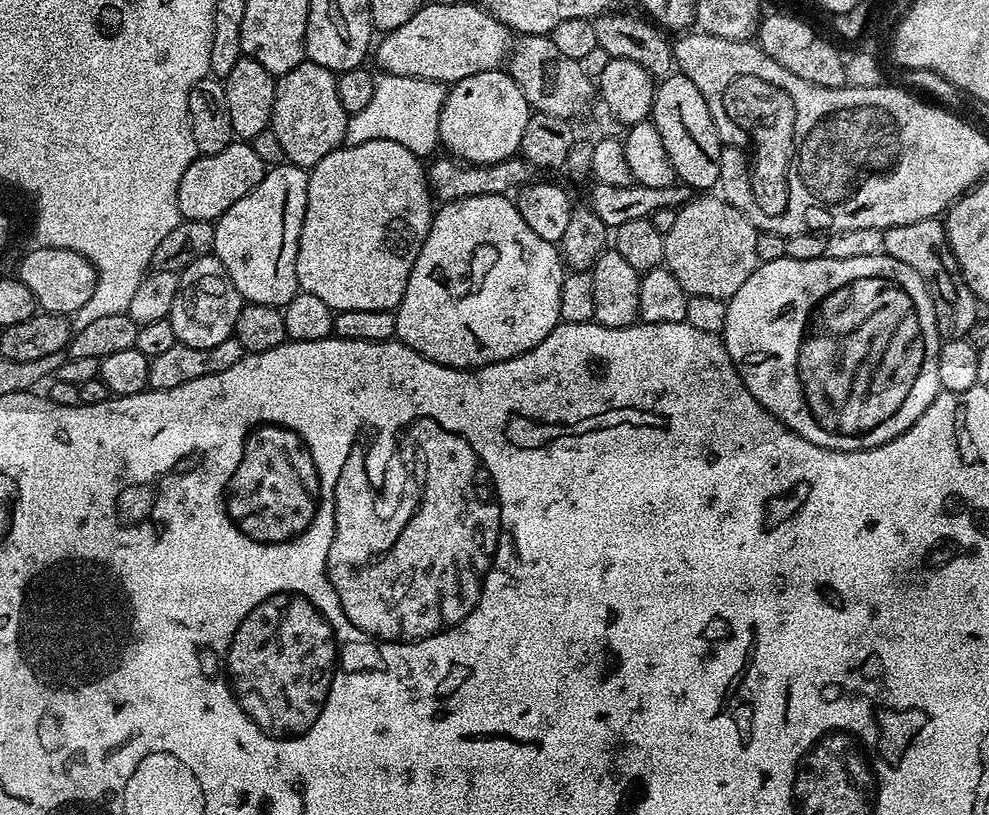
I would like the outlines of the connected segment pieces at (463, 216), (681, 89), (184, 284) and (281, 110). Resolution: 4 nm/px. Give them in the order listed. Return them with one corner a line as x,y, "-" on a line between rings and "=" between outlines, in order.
482,194
465,200
449,200
441,203
435,209
432,225
426,234
426,242
410,270
410,278
406,282
406,290
402,294
402,302
394,310
396,313
395,339
405,344
407,348
413,348
418,355
447,368
471,370
509,360
526,350
534,350
534,346
538,346
538,342
542,342
542,338
546,338
546,334
553,332
556,325
561,323
558,294
562,290
565,275
566,268
562,263
557,245
538,238
538,234
534,234
534,230
530,230
530,226
526,226
522,214
518,214
515,203
507,195
=
669,74
663,77
656,84
650,119
658,134
662,134
662,146
666,146
666,154
670,154
677,181
693,190
715,189
720,179
722,145
710,114
710,106
706,106
706,98
702,98
702,90
698,90
698,86
694,86
694,82
685,76
=
214,254
202,256
186,266
179,277
178,294
174,294
174,306
170,306
167,318
177,341
195,348
209,348
233,339
238,314
246,301
230,282
220,259
=
305,59
294,70
276,80
276,93
272,107
270,130
278,134
278,143
284,151
287,163
311,170
326,154
330,154
345,143
349,113
342,110
336,93
337,73

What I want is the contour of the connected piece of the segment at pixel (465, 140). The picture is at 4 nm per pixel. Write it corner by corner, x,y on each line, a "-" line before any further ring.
497,70
494,72
483,72
482,74
474,74
470,78
462,78
456,84
451,85
447,89
444,105
442,106
442,112
440,114
440,133
438,135
439,143
442,148
445,148
449,157
455,158
457,161
463,162
468,166
479,166
481,164
497,164
503,160
513,159
519,153
520,143
522,142
522,134
526,130
526,122
530,115
530,109
526,98
522,98
522,90
518,90
518,86
512,78
507,74
507,71

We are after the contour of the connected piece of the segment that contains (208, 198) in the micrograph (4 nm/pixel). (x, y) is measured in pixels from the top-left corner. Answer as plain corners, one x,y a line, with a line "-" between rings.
233,142
226,150
218,150
218,154
209,156
197,155
196,160
182,174
182,182
178,186
178,206
181,217
185,220
205,220
215,222
220,219
238,198
246,198
258,182
262,182
266,166
258,154
254,154
251,143

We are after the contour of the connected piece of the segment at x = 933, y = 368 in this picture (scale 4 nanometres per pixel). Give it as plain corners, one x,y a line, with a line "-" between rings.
883,254
866,258
830,258
826,255
810,258
810,262
798,262
783,256
774,262
760,263
754,274
742,282
738,294
731,296
726,303
726,326
722,333
724,349
730,354
742,382
770,415
782,421
791,432
797,432
806,442
814,442
814,446
835,452
857,452
882,446
910,430
910,426
926,414
926,406
930,406
930,402
934,402
936,395
942,391
938,382
938,350
942,337
936,328
932,293
918,270
910,270
910,266
906,266
906,262
898,262
898,258

